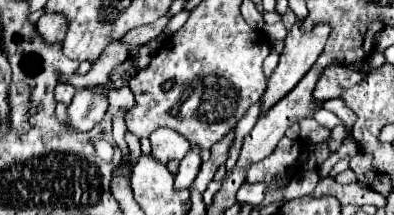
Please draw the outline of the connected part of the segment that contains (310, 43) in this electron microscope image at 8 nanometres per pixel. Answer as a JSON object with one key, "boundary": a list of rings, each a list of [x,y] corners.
{"boundary":[[[294,23],[292,31],[288,33],[288,37],[284,41],[284,51],[280,55],[280,63],[274,69],[274,73],[268,81],[268,87],[262,95],[260,115],[264,115],[284,95],[288,95],[296,87],[296,83],[302,79],[302,75],[306,75],[306,71],[314,65],[314,61],[322,53],[328,33],[330,33],[330,27],[318,25],[310,35],[302,35],[300,23]]]}

